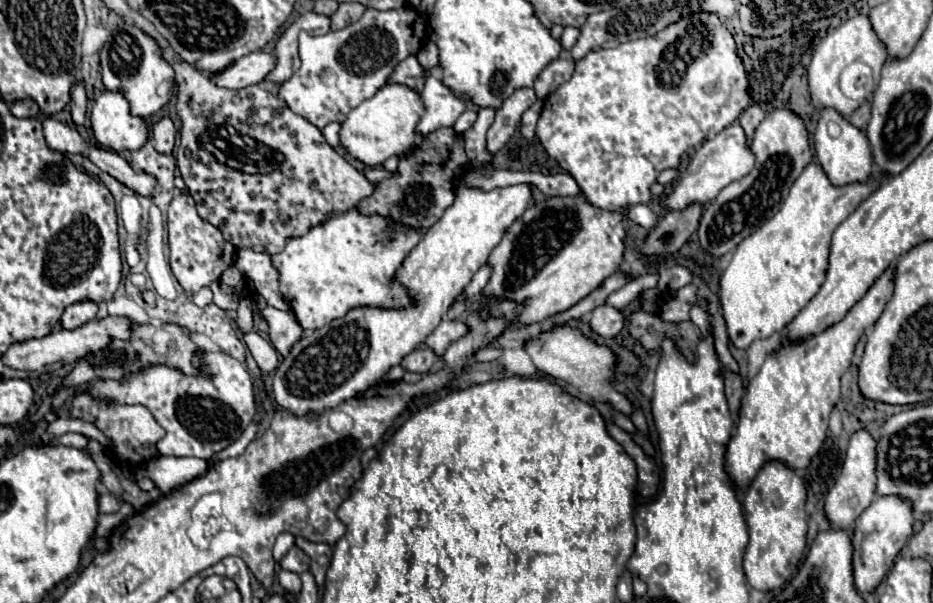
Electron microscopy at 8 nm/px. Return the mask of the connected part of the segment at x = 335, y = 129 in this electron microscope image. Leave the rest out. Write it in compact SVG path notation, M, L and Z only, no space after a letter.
M330 123L322 135L326 137L326 141L332 145L332 147L340 147L340 125L338 123Z

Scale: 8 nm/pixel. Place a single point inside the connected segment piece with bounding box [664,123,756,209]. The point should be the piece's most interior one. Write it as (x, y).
(727, 157)

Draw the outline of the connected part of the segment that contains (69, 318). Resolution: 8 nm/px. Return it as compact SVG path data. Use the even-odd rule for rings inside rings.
M90 301L74 303L64 311L60 323L64 323L64 329L76 329L76 327L88 323L88 321L94 321L96 313L98 313L96 303L90 303Z

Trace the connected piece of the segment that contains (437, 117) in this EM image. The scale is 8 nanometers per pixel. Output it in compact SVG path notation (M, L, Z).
M434 75L428 77L428 81L426 81L426 87L422 91L422 101L424 101L426 113L416 127L418 133L422 133L422 135L436 131L440 127L454 125L456 119L468 109L466 99L456 95Z

